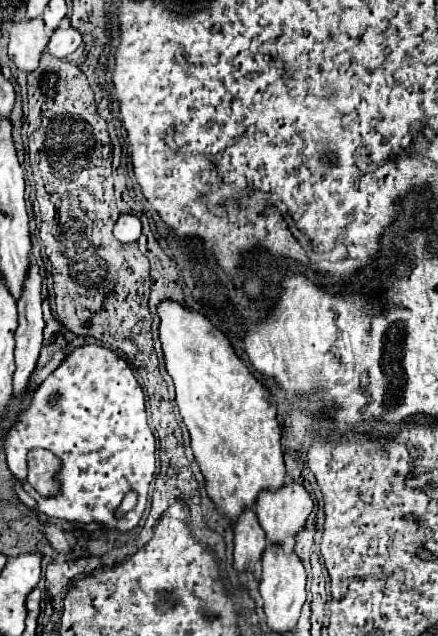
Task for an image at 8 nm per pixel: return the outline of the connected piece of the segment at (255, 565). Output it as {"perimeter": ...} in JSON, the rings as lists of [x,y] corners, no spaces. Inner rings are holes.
{"perimeter":[[[254,508],[244,510],[234,524],[234,570],[258,570],[266,548],[268,540],[258,524]]]}

